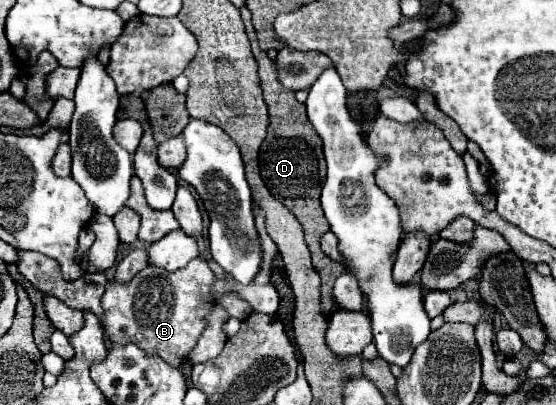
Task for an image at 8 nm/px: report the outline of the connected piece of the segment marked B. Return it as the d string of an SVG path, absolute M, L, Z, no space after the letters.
M194 258L186 268L166 272L156 266L146 266L128 284L108 284L102 296L102 308L106 314L106 334L114 342L136 344L148 354L156 354L172 366L180 366L186 354L196 346L200 332L204 330L206 312L214 306L210 292L210 280L214 274L206 260Z

